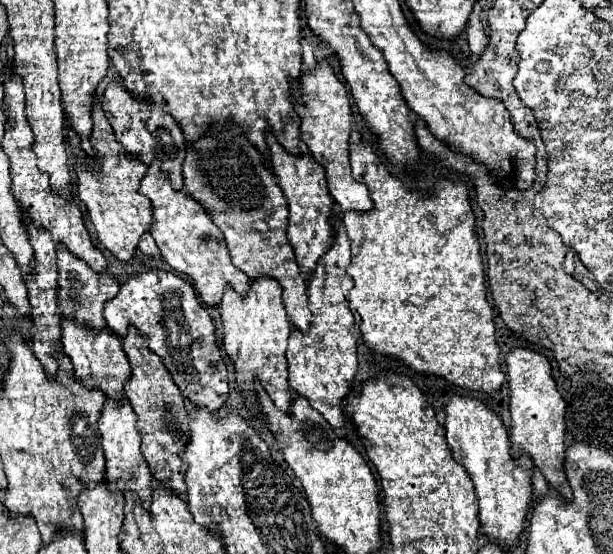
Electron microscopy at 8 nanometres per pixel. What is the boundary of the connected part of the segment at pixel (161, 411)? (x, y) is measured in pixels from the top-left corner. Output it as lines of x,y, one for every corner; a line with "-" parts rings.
128,327
128,333
122,339
122,345
132,367
132,373
124,385
124,395
128,397
128,401
132,403
138,415
138,431
142,435
144,459
148,461
154,479
170,481
170,487
176,493
184,493
186,491
184,475
188,467
178,457
180,449
184,449
184,443
188,439
186,435
188,419
184,415
184,397
180,395
176,383
172,381
172,375
168,373
160,357
156,357
148,349
148,341
144,341
144,333
140,333
140,329

